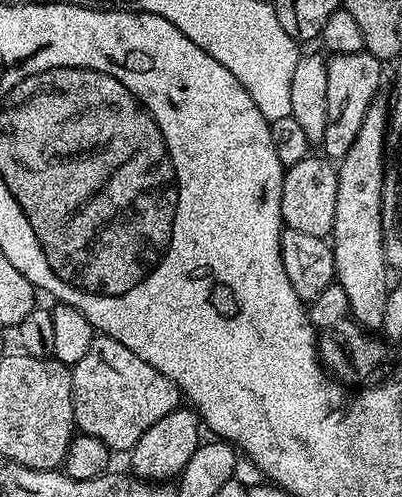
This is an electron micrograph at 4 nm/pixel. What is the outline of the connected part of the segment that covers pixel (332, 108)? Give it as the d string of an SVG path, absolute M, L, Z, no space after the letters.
M368 51L359 53L343 53L333 55L325 64L327 77L327 133L323 133L320 150L330 160L339 161L351 149L355 137L359 133L359 125L363 125L363 117L373 100L378 98L377 89L381 85L382 60L370 55Z

